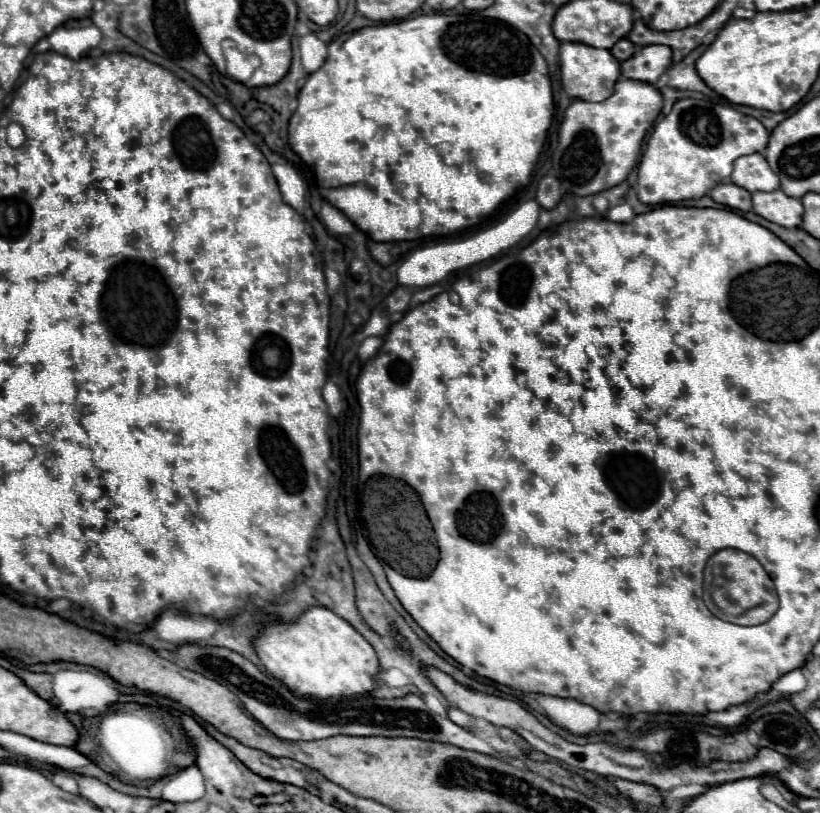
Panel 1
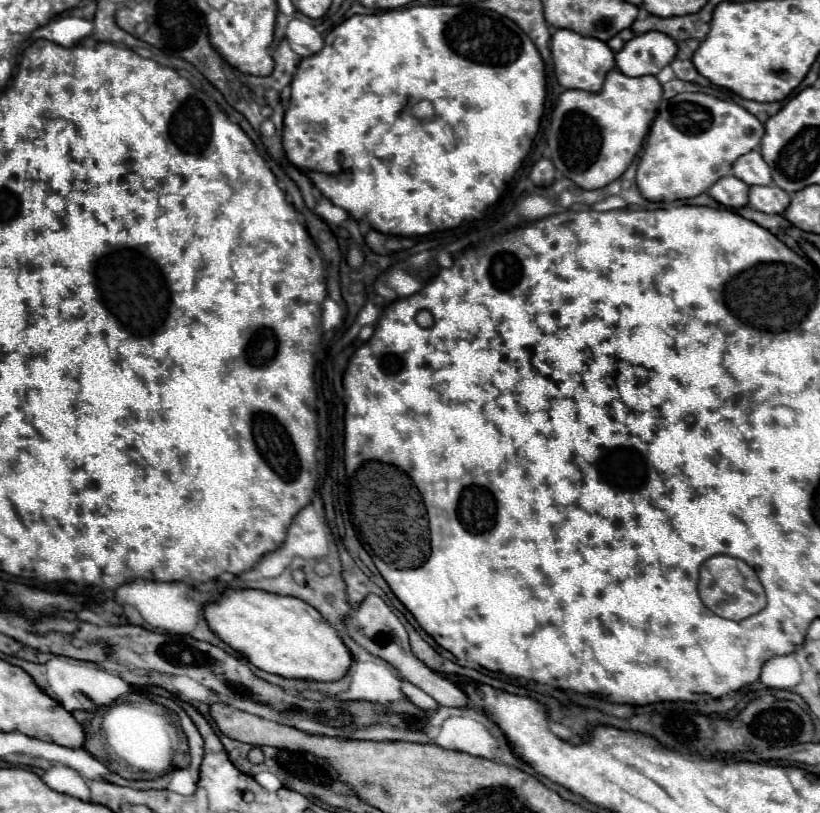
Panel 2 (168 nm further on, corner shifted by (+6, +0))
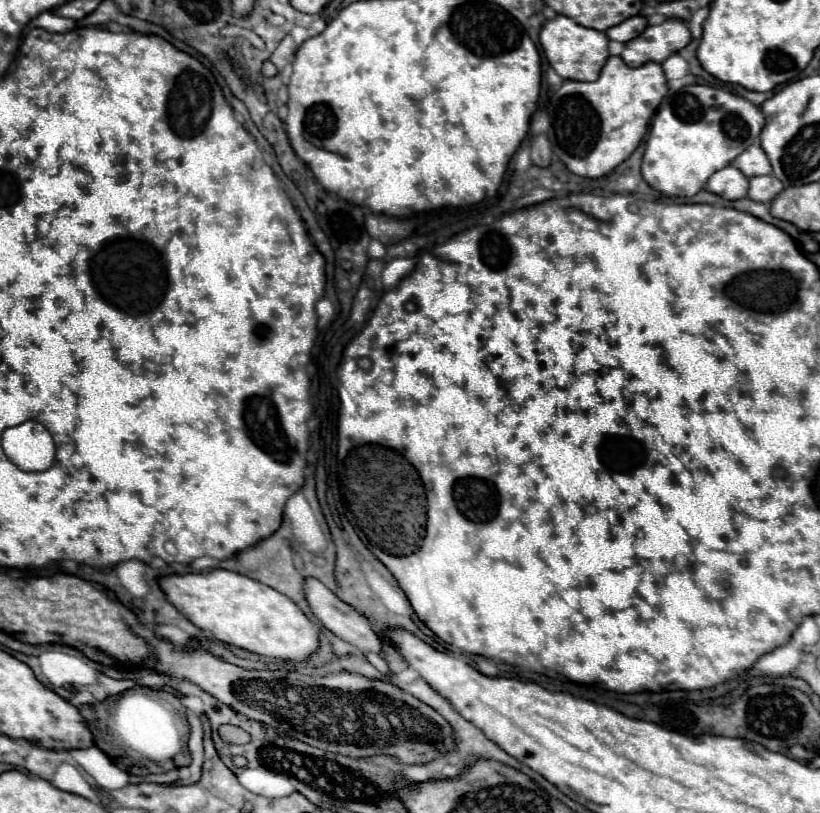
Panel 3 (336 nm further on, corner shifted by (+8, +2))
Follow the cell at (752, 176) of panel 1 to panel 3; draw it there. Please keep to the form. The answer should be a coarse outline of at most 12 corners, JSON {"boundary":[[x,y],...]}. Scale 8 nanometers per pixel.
{"boundary":[[761,146],[733,160],[747,178],[771,174],[769,158]]}

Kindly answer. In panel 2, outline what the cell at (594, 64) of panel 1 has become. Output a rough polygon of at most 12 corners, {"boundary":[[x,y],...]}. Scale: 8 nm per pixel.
{"boundary":[[571,30],[553,34],[557,82],[599,92],[615,54]]}

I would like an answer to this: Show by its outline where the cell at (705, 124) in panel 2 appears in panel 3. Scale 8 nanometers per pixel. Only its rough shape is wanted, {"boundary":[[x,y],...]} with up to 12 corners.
{"boundary":[[685,86],[661,102],[643,178],[693,196],[757,142],[749,100]]}

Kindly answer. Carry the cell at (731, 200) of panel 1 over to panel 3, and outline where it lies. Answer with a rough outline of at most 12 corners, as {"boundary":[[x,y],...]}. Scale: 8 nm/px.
{"boundary":[[735,166],[715,172],[707,190],[725,200],[745,198],[749,178]]}

